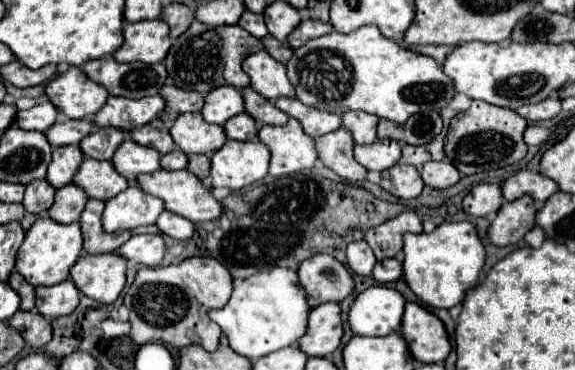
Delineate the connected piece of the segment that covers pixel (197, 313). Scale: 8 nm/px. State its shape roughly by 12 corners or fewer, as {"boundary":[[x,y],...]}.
{"boundary":[[215,258],[141,268],[129,342],[213,352],[231,274]]}

